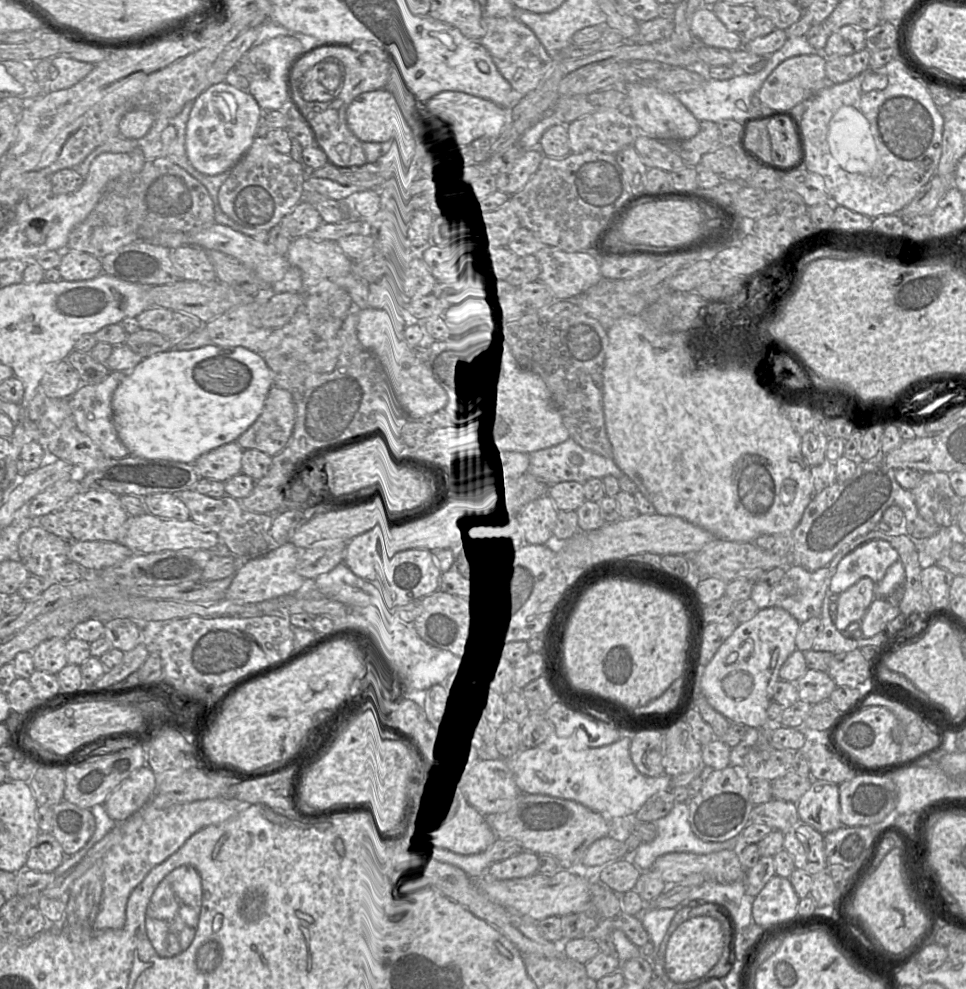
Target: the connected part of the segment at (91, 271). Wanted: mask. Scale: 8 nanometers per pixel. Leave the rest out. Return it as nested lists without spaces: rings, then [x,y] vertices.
[[[75,250],[62,252],[57,269],[64,281],[90,280],[103,273],[100,258]]]

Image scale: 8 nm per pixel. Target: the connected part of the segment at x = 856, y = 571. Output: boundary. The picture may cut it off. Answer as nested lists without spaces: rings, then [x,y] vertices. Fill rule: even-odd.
[[[884,540],[868,541],[839,562],[830,581],[829,592],[833,595],[839,595],[865,577],[878,583],[884,577],[887,569],[897,561],[899,561],[899,554],[889,542]]]

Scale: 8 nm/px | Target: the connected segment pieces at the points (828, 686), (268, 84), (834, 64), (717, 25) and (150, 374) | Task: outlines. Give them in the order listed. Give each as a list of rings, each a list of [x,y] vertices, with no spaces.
[[[810,669],[797,682],[791,683],[796,684],[799,699],[810,704],[828,700],[831,693],[837,687],[827,672]]]
[[[302,34],[277,36],[252,47],[242,60],[251,63],[262,63],[268,68],[266,80],[250,80],[248,92],[255,98],[263,111],[285,110],[293,99],[288,82],[291,69],[308,53],[329,44],[321,43],[318,39]]]
[[[862,51],[845,56],[827,56],[825,73],[827,82],[843,83],[869,68],[870,51]]]
[[[711,7],[698,8],[690,17],[690,30],[702,45],[737,50],[744,45],[741,34],[728,30]]]
[[[211,344],[192,350],[170,349],[143,358],[124,375],[112,397],[114,423],[130,455],[194,463],[201,455],[235,442],[260,415],[272,386],[273,373],[264,358],[244,347]]]

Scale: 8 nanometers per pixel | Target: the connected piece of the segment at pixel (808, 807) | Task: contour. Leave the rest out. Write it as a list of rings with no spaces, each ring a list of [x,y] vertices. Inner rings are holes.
[[[813,780],[810,789],[796,806],[801,822],[823,835],[843,827],[838,784]]]

